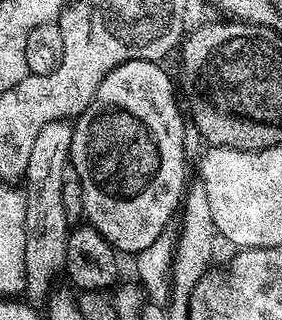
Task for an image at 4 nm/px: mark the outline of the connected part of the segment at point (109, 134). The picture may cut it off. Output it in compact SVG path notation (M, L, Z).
M133 60L113 68L104 78L104 82L100 82L92 102L86 107L86 111L77 117L70 133L68 160L80 178L85 219L122 254L139 254L148 250L170 228L170 219L179 211L188 188L188 124L176 95L175 81L170 81L169 74L162 66L152 60Z

